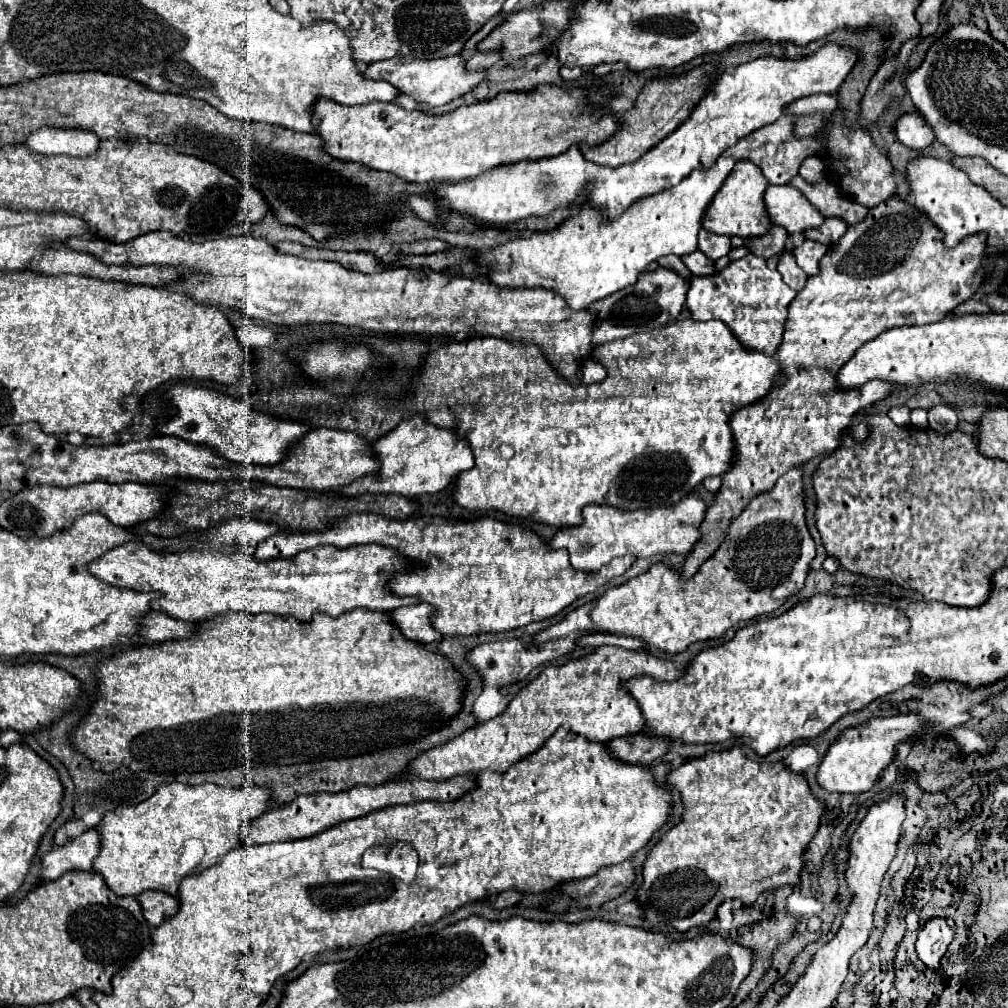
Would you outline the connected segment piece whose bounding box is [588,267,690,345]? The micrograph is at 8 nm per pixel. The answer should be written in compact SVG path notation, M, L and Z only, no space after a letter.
M658 267L652 273L640 273L638 281L632 287L608 295L608 299L598 299L596 303L592 303L592 307L588 307L588 311L598 315L592 329L592 345L610 343L614 339L624 339L652 329L664 329L666 325L676 321L678 313L682 311L688 289L690 283L672 269Z

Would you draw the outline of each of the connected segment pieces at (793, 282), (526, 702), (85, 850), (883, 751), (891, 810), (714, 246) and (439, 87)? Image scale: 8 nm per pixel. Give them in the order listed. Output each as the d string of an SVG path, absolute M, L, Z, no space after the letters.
M782 251L780 253L780 259L778 259L778 271L784 279L784 283L788 287L792 287L794 291L800 291L800 287L804 287L804 279L808 277L794 261L794 257L788 253L788 251Z
M600 647L582 659L568 661L560 667L548 667L524 689L520 689L500 715L466 729L462 735L444 745L420 753L394 779L444 781L466 773L500 773L536 751L540 743L544 743L544 739L564 723L570 723L572 733L598 743L606 743L616 735L640 733L640 727L644 727L640 707L636 707L636 703L632 703L632 699L620 691L620 681L628 681L638 675L648 675L662 681L672 679L670 675L682 675L682 667L648 655L646 651L626 651L620 647Z
M88 829L80 839L64 847L54 847L42 857L42 879L56 881L68 871L92 871L94 859L100 855L100 831Z
M892 715L892 717L880 717L870 719L864 723L858 723L856 727L850 727L840 733L840 737L832 743L826 757L818 765L816 771L816 783L828 791L828 793L862 793L872 787L872 783L880 777L884 767L894 757L894 747L900 741L910 739L920 731L922 719L918 715Z
M892 793L888 799L870 807L866 817L858 823L848 843L848 861L844 871L846 885L852 893L852 899L844 911L844 927L838 929L836 937L830 943L826 943L812 955L808 969L796 981L796 987L800 987L800 991L828 991L828 995L832 995L832 991L840 991L840 985L848 975L850 957L868 941L868 933L872 929L872 913L878 901L882 877L888 871L890 861L898 849L900 825L906 817L904 803L906 803L906 797L902 793Z
M700 229L698 249L700 249L710 261L718 261L720 257L728 255L728 251L732 249L732 247L730 247L730 237L726 237L726 235L716 235L716 233L710 233L710 231L706 231L706 229Z
M452 55L446 59L416 59L416 57L398 57L398 59L388 59L388 61L378 61L366 67L362 71L366 79L372 81L386 81L392 87L400 91L400 95L410 95L416 99L416 103L426 105L426 107L440 107L450 103L456 97L462 97L464 93L470 93L482 79L482 73L468 73L464 69L464 61L460 55Z

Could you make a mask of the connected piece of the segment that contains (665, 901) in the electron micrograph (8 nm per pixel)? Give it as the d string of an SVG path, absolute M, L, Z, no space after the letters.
M734 747L682 763L668 773L666 783L680 793L684 813L650 849L642 865L642 885L636 889L636 901L644 907L644 921L650 929L660 929L662 923L678 933L686 933L692 927L702 929L716 917L716 907L726 899L742 899L744 905L752 905L762 891L798 883L802 853L816 833L824 811L824 805L810 795L802 775L790 773L782 763L748 761L742 749Z

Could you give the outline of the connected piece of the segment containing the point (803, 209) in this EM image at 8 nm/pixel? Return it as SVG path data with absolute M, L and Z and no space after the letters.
M768 185L764 205L770 221L786 227L790 235L798 235L810 227L820 227L826 219L798 189L788 185Z

